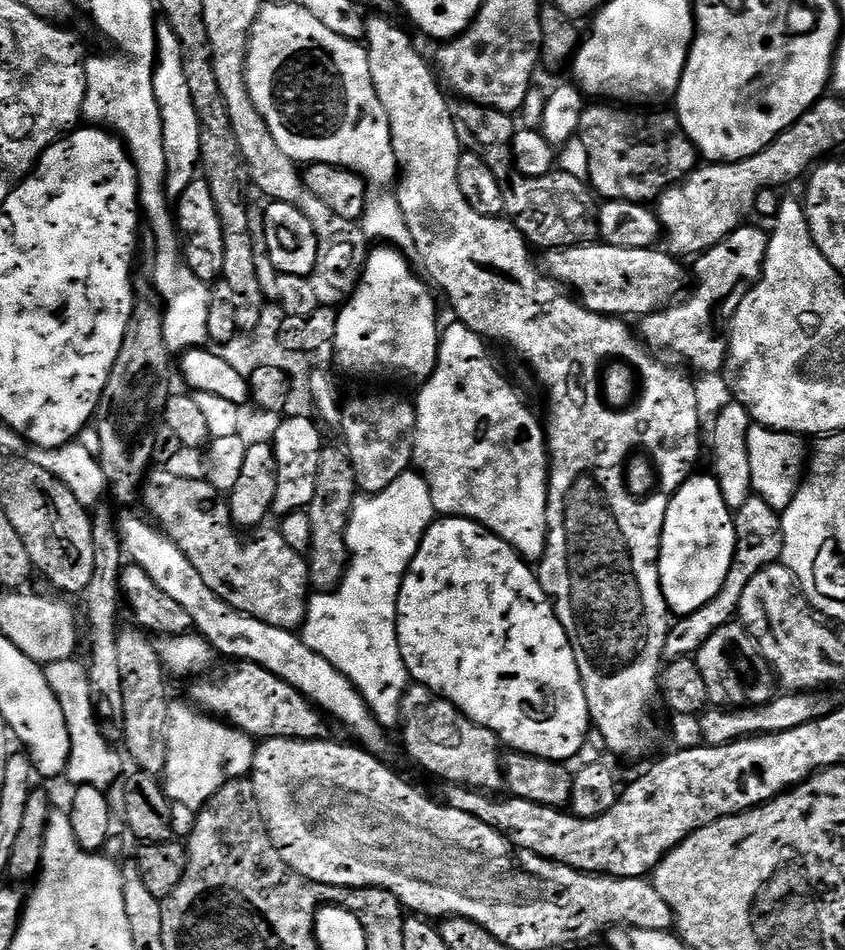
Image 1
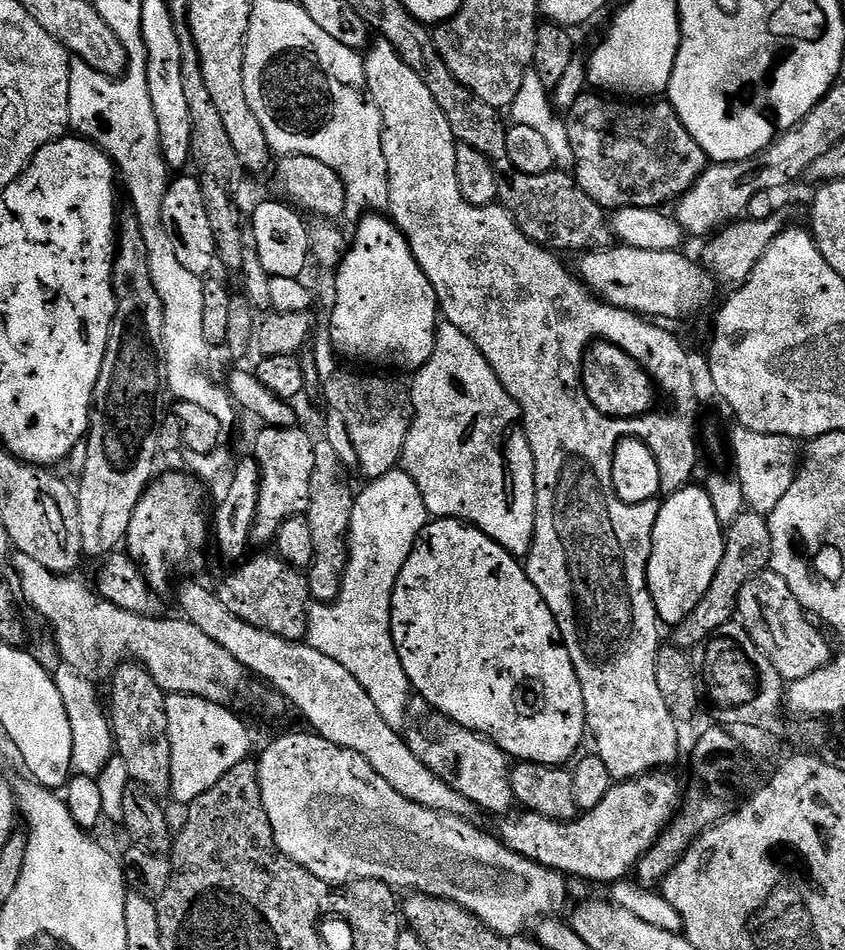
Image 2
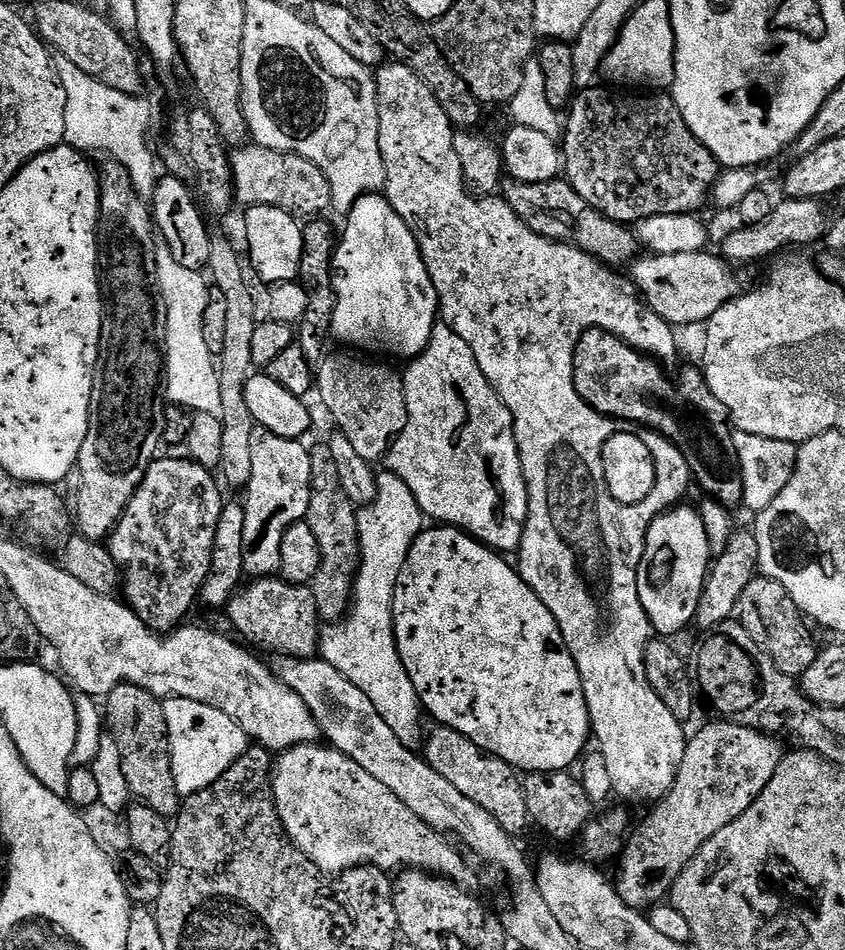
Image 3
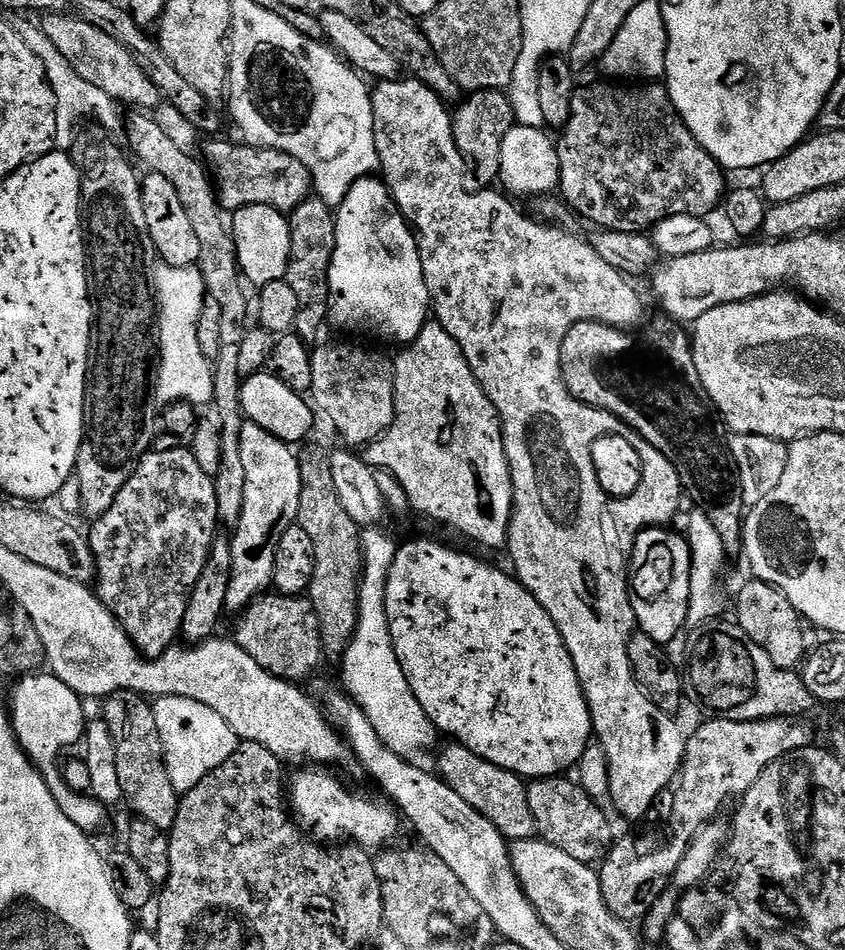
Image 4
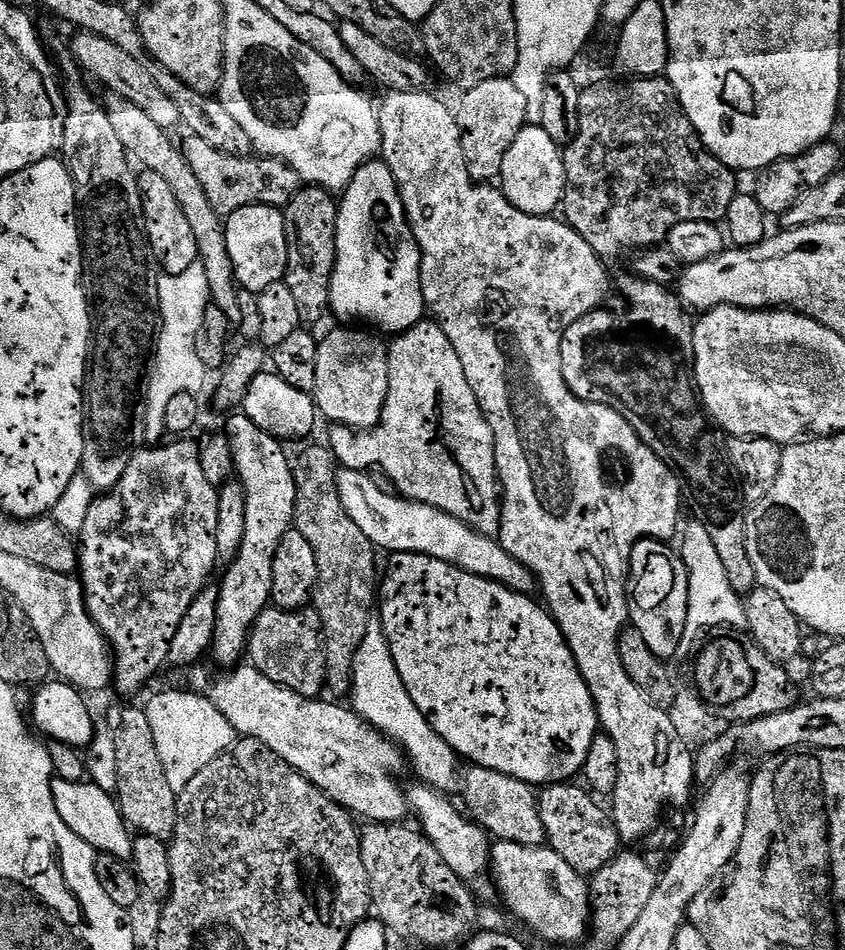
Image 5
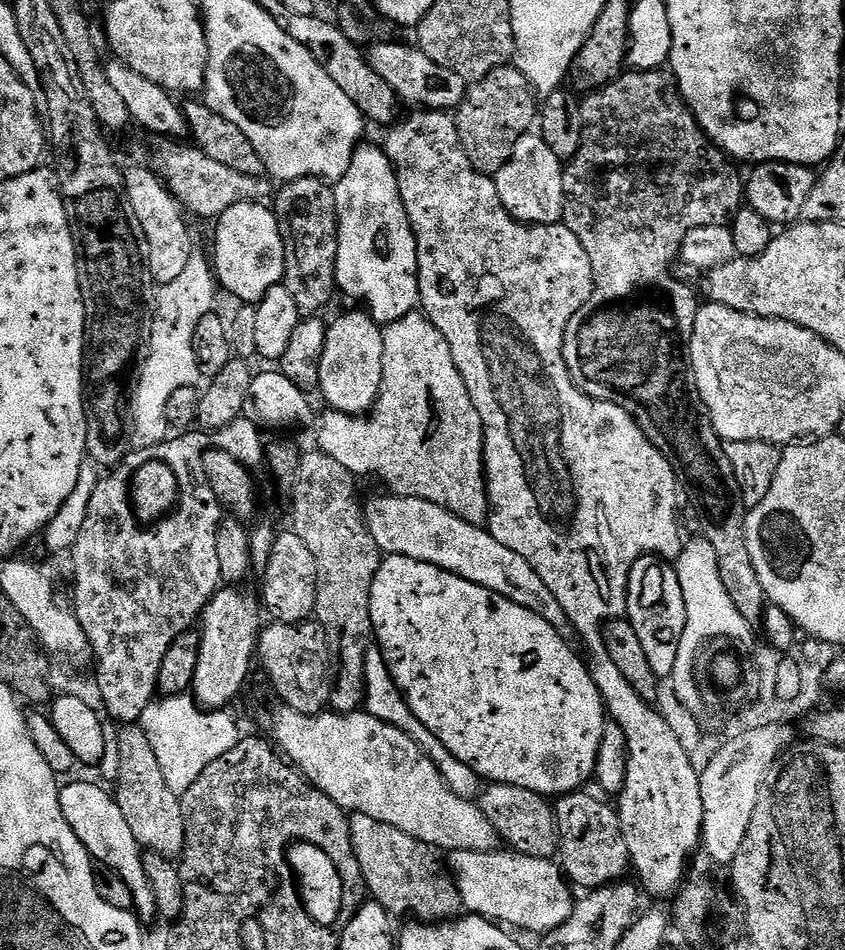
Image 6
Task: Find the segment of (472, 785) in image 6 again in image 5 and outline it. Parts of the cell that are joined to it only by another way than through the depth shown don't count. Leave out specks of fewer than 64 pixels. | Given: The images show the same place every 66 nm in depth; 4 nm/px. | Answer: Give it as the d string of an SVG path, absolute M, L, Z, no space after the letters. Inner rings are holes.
M379 626L369 627L366 638L362 638L362 642L354 649L353 656L356 657L352 660L352 701L350 704L356 715L361 716L368 725L387 736L393 744L399 746L410 768L412 764L413 770L420 775L417 777L429 788L436 788L445 794L459 793L462 788L462 780L458 772L456 776L456 764L458 765L456 751L433 730L428 717L422 714L422 710L418 710L418 706L414 706L414 698L410 698L410 694L398 674L398 666L392 657L388 640L384 637L383 628Z

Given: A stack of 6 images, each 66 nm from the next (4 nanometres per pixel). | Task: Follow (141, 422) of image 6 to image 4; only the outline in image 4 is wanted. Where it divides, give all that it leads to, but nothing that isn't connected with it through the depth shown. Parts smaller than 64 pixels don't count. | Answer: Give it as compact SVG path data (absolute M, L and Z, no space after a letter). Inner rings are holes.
M161 263L154 272L154 291L158 297L158 379L154 392L161 405L176 404L184 400L187 404L211 405L214 396L214 368L202 354L202 342L198 342L198 322L202 318L208 287L199 267L175 268Z

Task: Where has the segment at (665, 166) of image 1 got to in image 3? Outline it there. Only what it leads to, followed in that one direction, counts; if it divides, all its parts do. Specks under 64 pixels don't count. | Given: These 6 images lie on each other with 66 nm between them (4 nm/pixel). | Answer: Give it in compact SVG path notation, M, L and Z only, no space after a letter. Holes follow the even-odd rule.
M593 86L584 91L577 91L571 102L570 111L567 113L569 116L568 118L566 116L566 127L563 129L562 137L562 172L568 184L573 187L574 191L580 188L580 192L584 192L584 196L588 196L588 202L592 200L589 206L596 204L594 210L602 213L608 219L616 220L618 223L627 226L635 226L641 220L654 218L656 215L699 213L699 208L704 203L709 203L712 189L715 188L716 181L720 179L722 166L716 161L712 151L694 135L690 130L690 126L686 126L676 101L668 94L620 94L624 96L611 96L607 92L609 89L607 87L604 88Z

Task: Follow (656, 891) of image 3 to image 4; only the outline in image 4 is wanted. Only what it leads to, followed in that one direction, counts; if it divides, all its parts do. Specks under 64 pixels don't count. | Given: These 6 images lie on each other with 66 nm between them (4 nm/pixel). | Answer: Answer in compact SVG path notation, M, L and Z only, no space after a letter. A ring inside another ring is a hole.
M712 718L709 721L697 730L693 740L691 737L687 741L684 767L674 788L676 797L672 800L672 813L664 824L664 837L637 852L617 843L599 865L604 897L618 918L629 922L643 921L670 885L670 878L685 858L692 840L719 817L716 815L731 800L747 797L772 764L777 764L791 752L813 747L812 728L804 718L754 722Z

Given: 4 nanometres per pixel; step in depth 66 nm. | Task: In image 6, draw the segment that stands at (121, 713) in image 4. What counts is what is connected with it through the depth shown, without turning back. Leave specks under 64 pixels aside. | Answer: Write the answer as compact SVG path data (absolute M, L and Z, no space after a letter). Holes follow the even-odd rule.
M124 726L116 736L116 752L120 755L120 769L116 772L114 795L122 815L141 849L156 852L160 856L176 858L184 851L181 797L166 786L162 766L150 746L150 738L140 726Z

